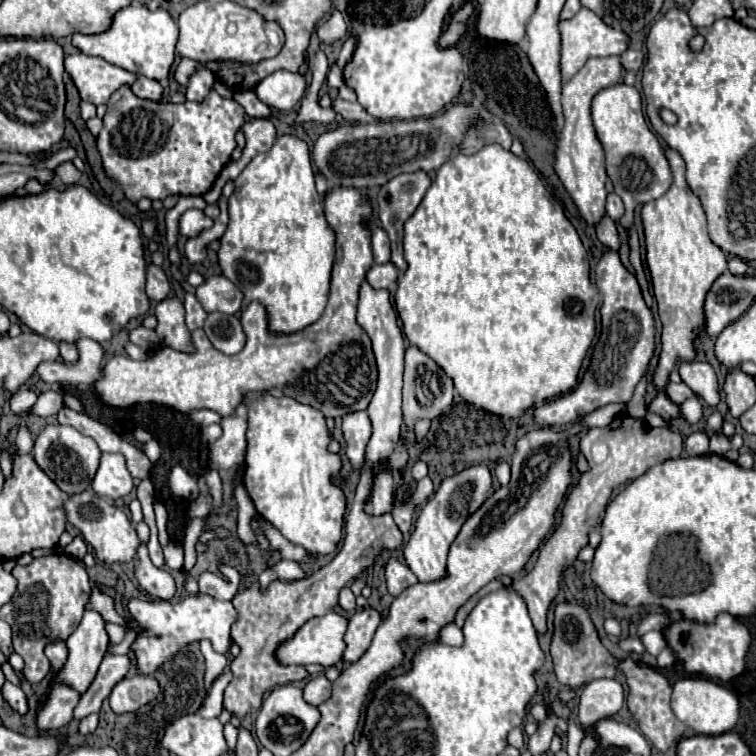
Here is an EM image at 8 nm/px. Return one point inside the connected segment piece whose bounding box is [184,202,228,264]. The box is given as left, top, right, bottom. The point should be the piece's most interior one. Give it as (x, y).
(195, 249)

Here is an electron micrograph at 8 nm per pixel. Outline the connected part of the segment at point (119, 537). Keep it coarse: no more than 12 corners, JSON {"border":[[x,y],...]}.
{"border":[[90,492],[64,510],[104,564],[132,562],[142,544],[128,516]]}

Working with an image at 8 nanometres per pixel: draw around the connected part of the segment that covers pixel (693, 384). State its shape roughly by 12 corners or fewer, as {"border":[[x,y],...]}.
{"border":[[682,362],[682,382],[718,406],[720,388],[708,362]]}

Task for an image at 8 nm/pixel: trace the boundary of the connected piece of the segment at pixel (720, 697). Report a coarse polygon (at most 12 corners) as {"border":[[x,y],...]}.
{"border":[[701,676],[674,684],[672,712],[696,734],[730,732],[738,697]]}

